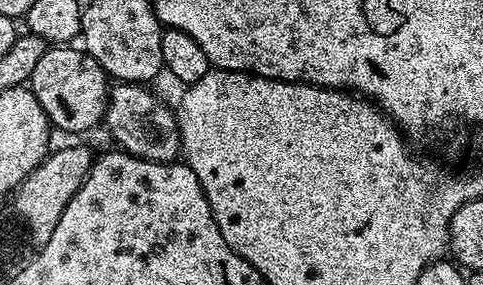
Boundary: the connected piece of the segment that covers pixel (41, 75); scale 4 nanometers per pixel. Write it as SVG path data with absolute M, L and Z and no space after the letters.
M75 45L48 46L45 57L33 68L29 89L37 97L47 121L56 132L87 131L104 122L107 114L109 76L93 57Z

